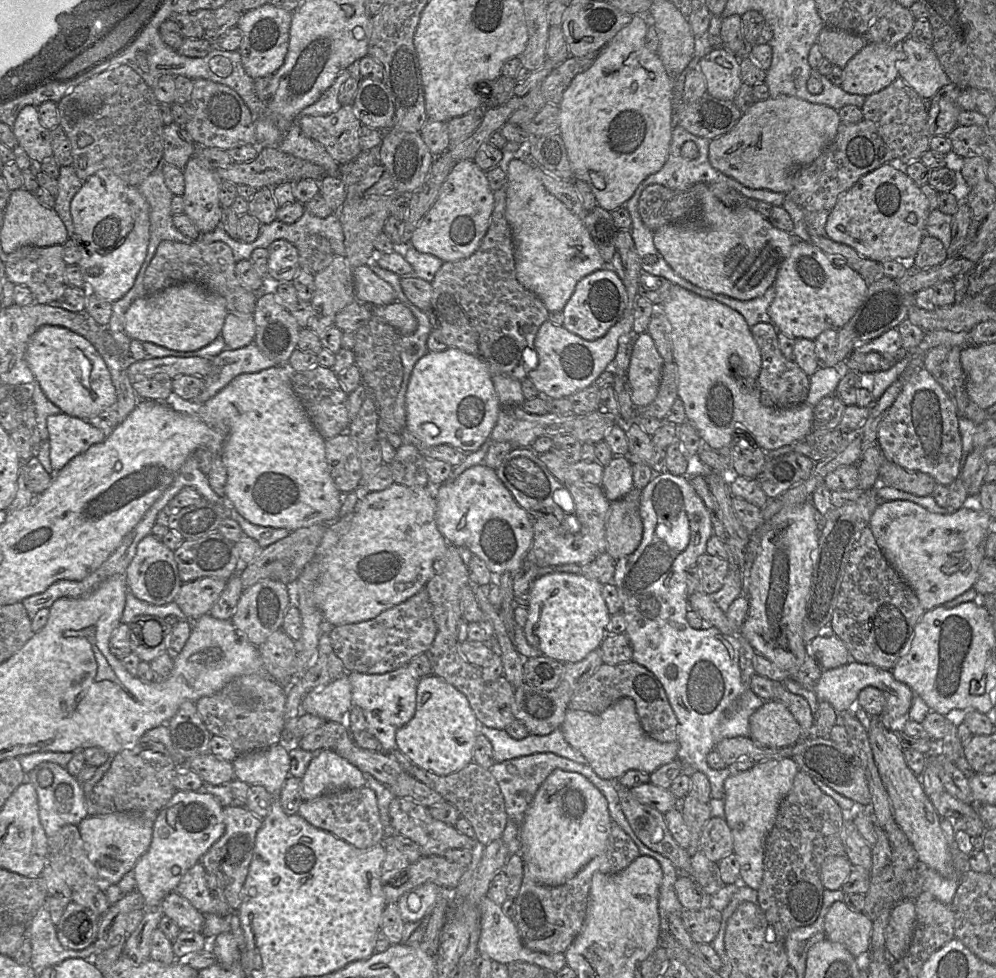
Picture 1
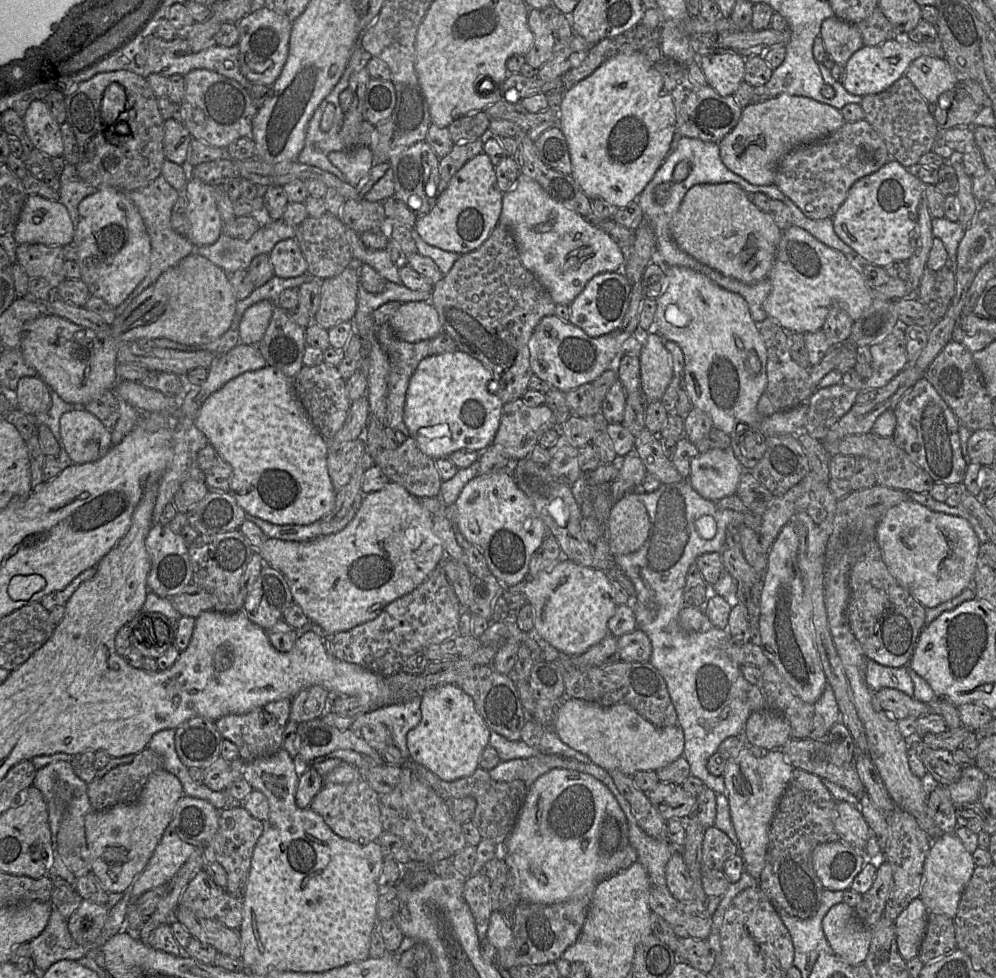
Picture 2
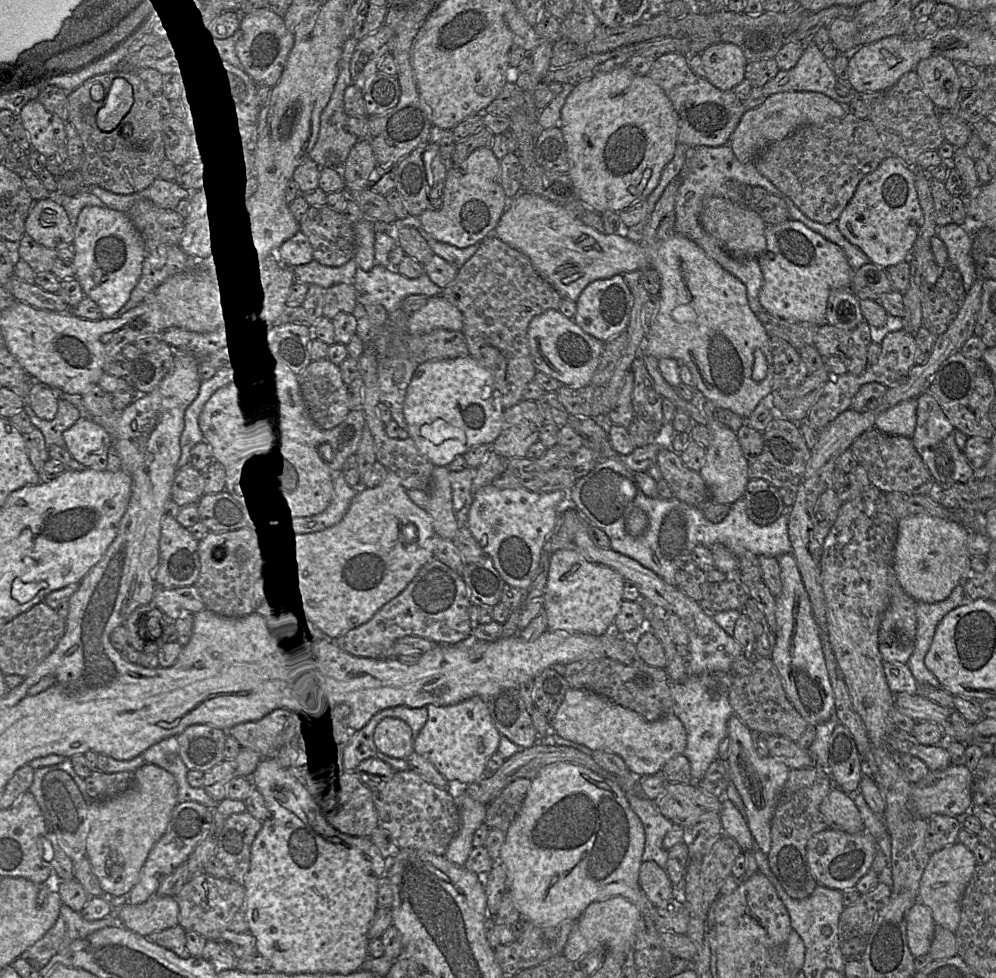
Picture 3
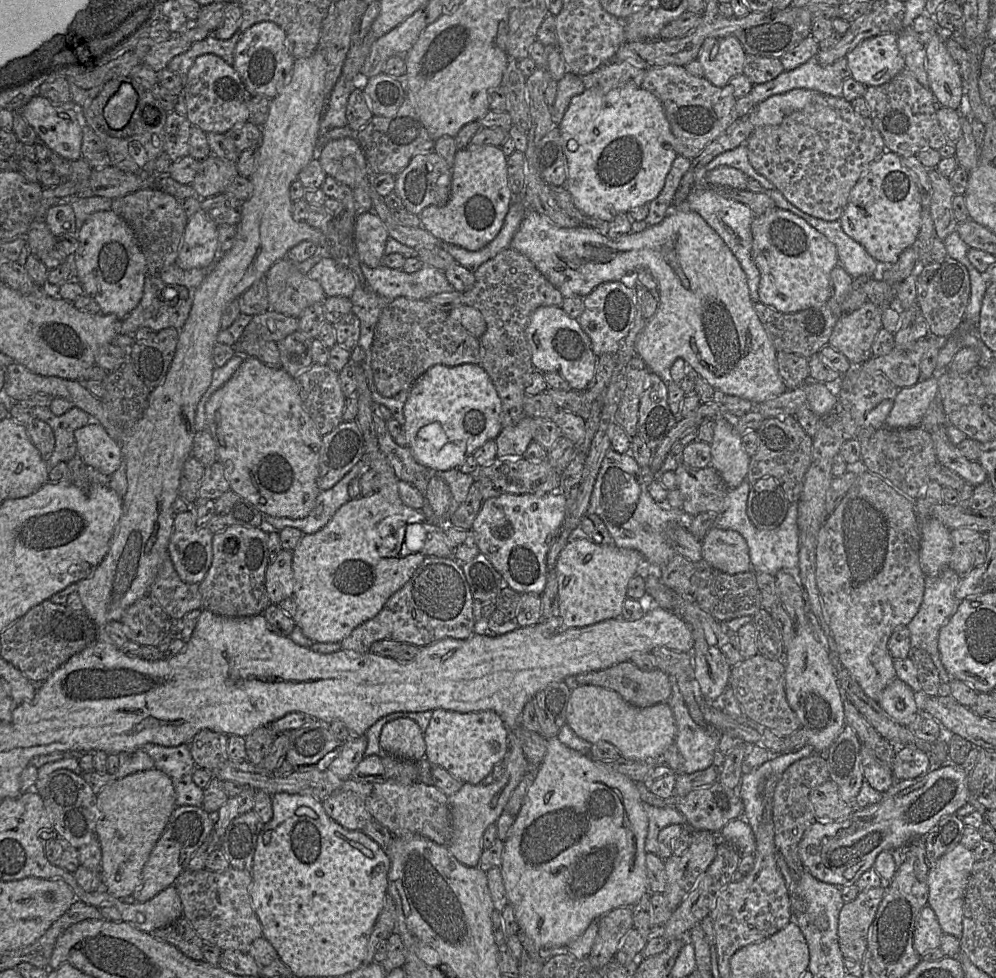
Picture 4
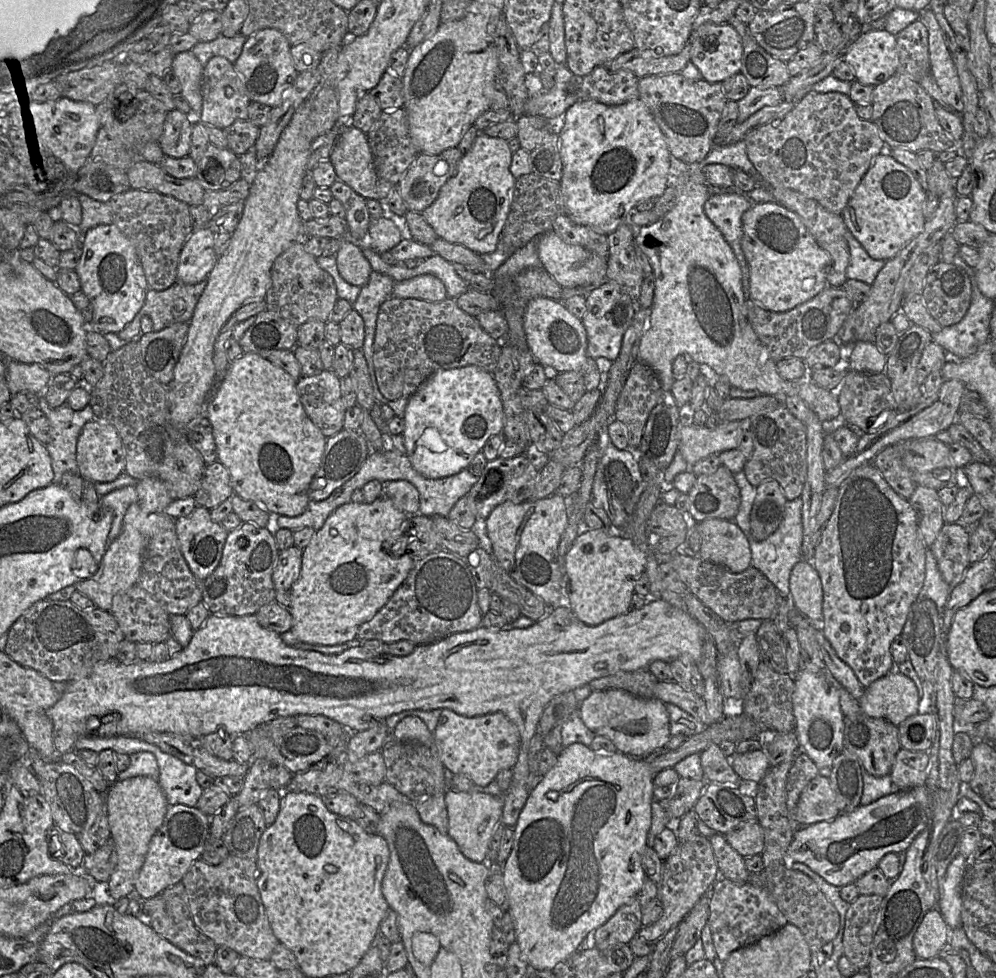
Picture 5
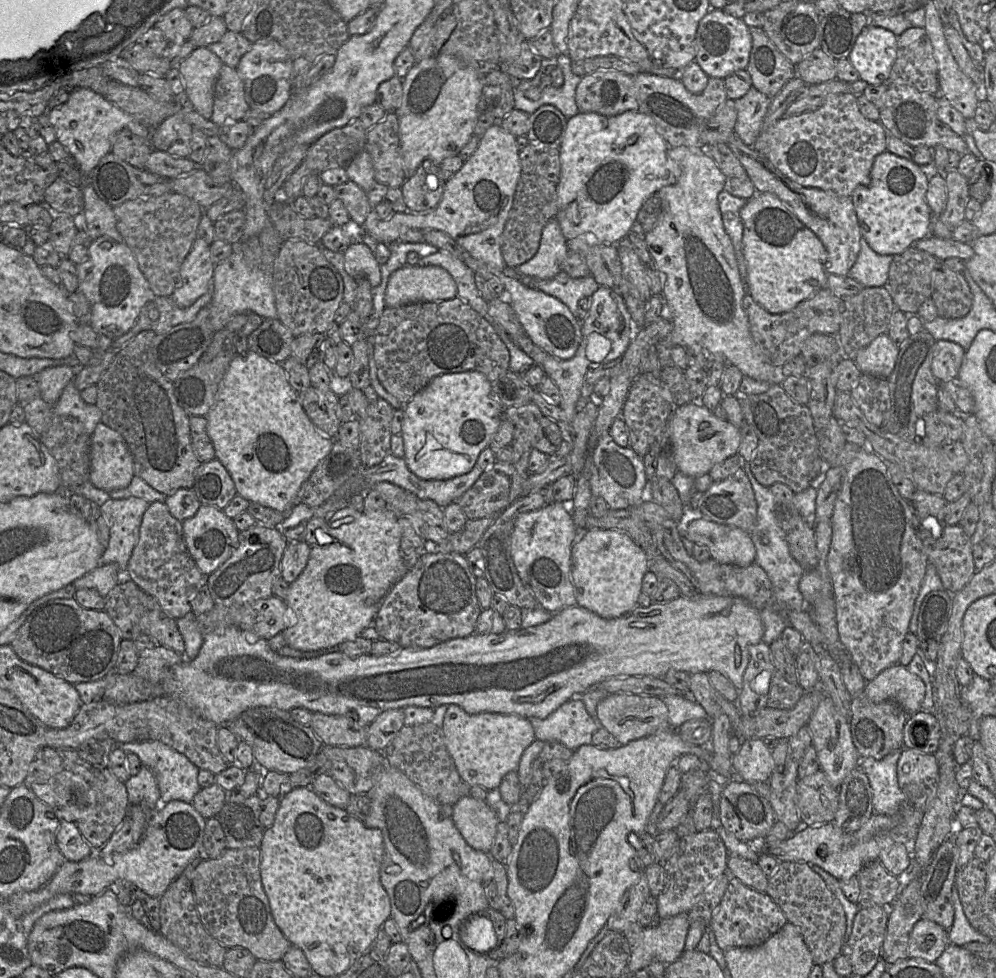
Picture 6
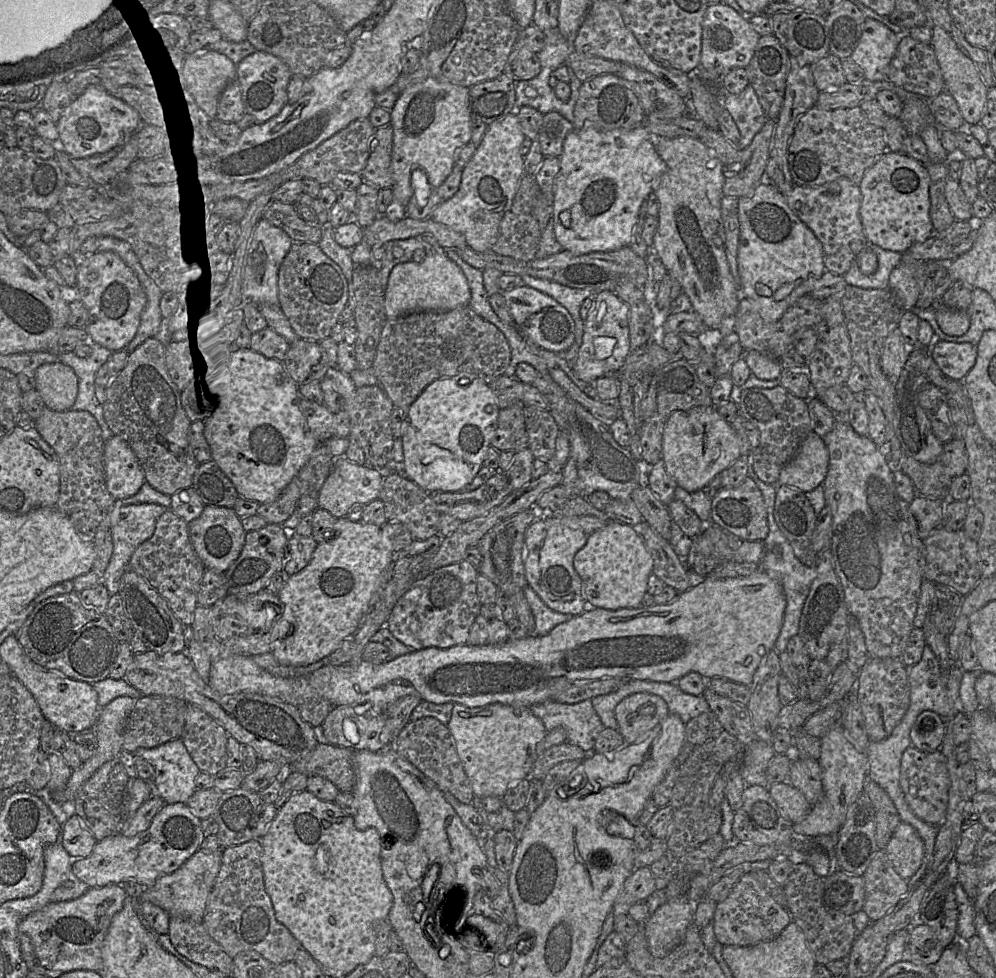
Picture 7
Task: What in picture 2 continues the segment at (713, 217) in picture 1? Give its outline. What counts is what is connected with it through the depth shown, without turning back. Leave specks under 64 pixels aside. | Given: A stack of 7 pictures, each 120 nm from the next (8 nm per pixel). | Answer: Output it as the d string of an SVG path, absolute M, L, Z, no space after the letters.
M731 182L691 187L669 222L669 230L680 250L724 276L749 285L768 278L783 234L771 216L758 209L749 200L749 194Z

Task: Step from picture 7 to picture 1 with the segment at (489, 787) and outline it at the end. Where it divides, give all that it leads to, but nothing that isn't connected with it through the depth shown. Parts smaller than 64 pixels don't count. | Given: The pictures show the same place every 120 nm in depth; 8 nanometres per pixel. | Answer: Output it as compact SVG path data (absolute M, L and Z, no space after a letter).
M437 675L420 678L413 718L396 731L398 749L418 767L446 776L473 761L473 748L480 733L478 722L466 696Z

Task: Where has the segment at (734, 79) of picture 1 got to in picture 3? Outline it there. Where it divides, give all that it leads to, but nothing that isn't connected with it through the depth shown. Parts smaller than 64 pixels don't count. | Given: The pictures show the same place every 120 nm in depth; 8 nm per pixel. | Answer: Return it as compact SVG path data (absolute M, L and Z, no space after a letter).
M730 42L708 46L701 54L706 79L721 91L731 91L745 78L748 63L743 51Z

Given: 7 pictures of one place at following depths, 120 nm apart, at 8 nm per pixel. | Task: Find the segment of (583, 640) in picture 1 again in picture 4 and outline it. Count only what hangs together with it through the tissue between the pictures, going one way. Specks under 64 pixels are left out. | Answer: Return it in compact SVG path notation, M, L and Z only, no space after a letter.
M588 538L569 541L556 561L559 616L568 628L585 627L621 616L629 580L645 566L645 558L634 549L599 545Z

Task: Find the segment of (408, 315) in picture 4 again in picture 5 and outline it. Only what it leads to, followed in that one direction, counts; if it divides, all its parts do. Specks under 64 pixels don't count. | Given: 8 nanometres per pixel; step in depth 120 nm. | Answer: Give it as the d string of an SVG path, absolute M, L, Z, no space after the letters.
M393 297L380 306L372 360L378 388L388 400L409 398L429 376L438 370L474 365L493 374L500 354L500 342L482 329L476 317L461 310L456 299L446 298L440 302L430 302L422 299Z

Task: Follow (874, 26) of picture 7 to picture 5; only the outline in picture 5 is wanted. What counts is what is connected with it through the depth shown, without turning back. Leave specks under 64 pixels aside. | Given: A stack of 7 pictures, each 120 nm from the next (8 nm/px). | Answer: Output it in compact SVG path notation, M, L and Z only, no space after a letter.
M883 28L863 31L845 50L843 59L855 74L855 81L877 86L897 72L897 39Z

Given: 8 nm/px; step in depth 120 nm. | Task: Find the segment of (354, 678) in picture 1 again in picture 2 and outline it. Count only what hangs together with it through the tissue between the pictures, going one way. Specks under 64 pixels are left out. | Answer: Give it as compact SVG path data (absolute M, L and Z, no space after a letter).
M413 695L405 701L393 702L375 710L359 714L353 718L350 727L356 736L365 725L384 724L392 738L392 745L396 746L401 755L409 760L407 748L407 733L421 721L421 696Z

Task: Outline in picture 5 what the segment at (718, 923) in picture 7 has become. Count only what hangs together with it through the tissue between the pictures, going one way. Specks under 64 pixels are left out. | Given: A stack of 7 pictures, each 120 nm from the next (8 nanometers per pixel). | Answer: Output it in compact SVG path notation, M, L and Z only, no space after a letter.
M720 877L712 887L707 923L712 932L717 956L725 962L734 950L755 943L762 937L779 930L788 921L765 889L750 883L737 883Z

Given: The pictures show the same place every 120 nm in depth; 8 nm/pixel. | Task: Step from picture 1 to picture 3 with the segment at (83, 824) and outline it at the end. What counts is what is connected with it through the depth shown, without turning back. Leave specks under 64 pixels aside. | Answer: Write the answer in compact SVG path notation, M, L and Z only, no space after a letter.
M144 764L135 771L132 787L107 800L89 804L89 834L86 857L103 892L121 896L138 882L150 850L164 835L177 802L177 783L168 771Z

